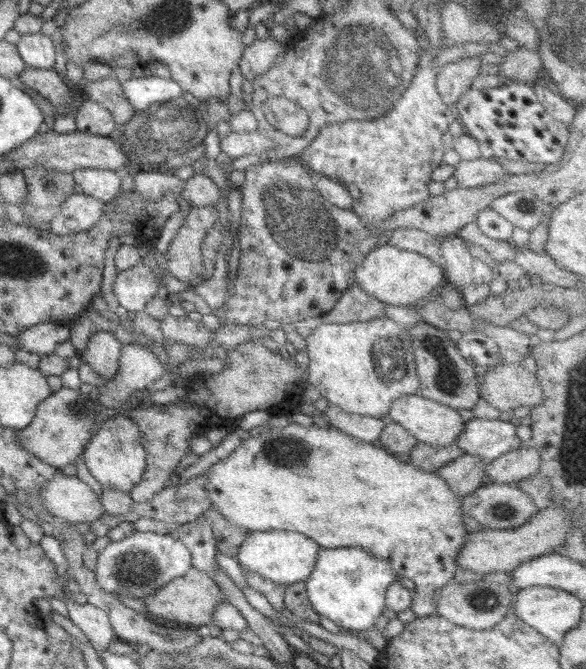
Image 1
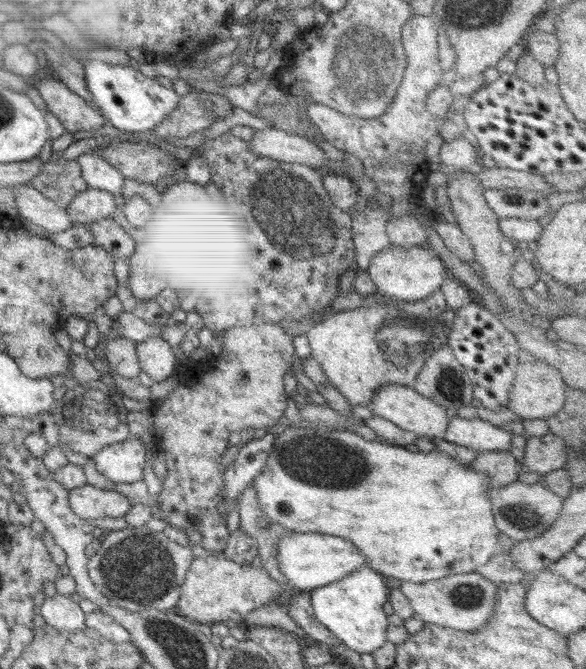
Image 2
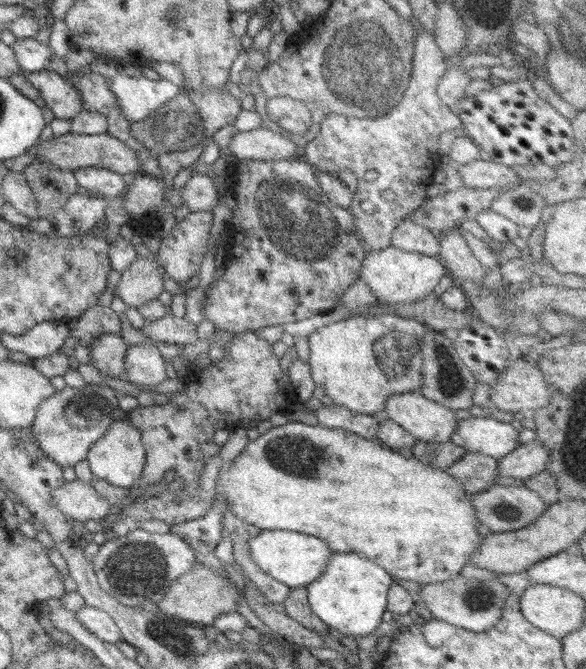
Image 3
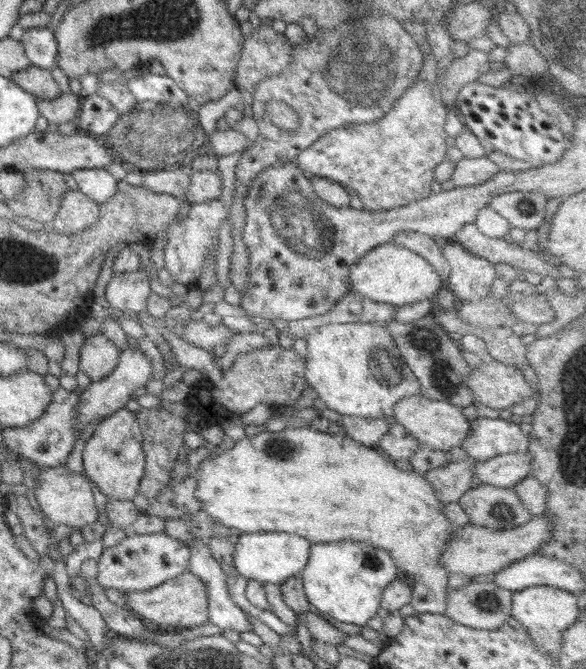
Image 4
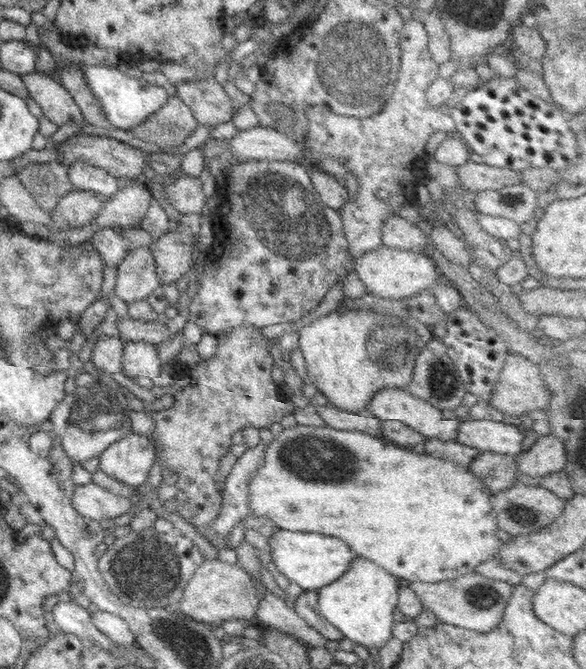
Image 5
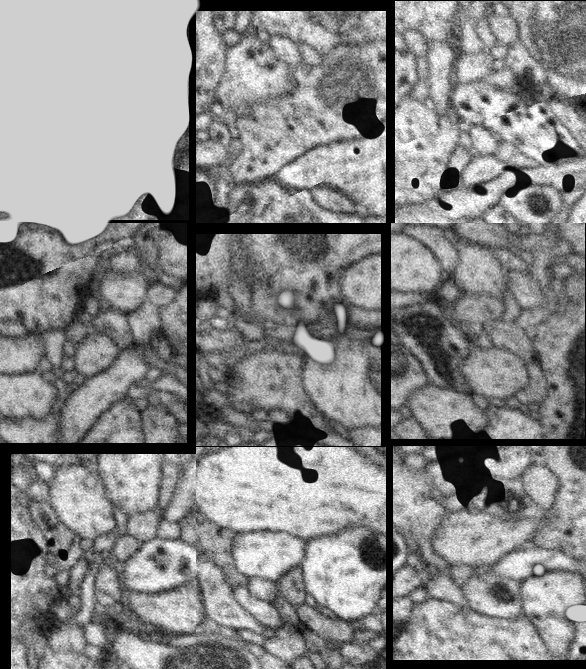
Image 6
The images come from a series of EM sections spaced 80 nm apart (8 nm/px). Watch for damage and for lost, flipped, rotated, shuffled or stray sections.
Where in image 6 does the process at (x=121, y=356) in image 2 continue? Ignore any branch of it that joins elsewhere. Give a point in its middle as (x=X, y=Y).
(x=96, y=354)

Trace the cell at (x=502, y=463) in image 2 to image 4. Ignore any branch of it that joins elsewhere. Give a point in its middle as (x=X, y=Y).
(x=451, y=482)

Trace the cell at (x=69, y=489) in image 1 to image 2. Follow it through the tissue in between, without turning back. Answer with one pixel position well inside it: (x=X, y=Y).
(x=88, y=502)

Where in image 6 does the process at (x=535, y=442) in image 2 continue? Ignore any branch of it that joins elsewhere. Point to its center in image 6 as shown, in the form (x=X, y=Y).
(x=511, y=462)

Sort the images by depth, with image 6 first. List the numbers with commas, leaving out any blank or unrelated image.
6, 4, 1, 3, 5, 2

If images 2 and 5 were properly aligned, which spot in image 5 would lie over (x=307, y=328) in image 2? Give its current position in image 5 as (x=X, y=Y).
(x=298, y=328)

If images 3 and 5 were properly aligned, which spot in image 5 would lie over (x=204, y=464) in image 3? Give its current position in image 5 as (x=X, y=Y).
(x=213, y=464)

